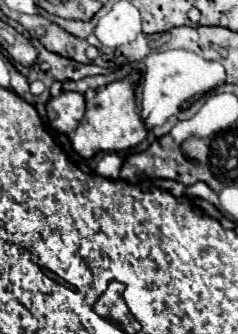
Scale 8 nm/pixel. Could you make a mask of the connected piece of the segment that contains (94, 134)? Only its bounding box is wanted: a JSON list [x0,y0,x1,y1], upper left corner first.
[72,73,148,159]

